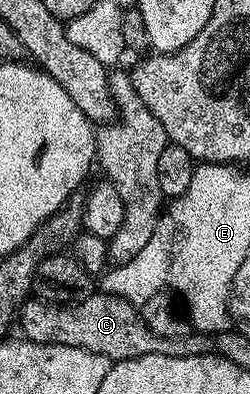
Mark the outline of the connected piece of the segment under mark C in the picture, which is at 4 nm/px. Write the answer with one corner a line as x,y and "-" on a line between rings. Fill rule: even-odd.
97,291
90,298
77,304
54,304
39,298
29,298
20,307
18,324
23,339
39,344
61,344
78,346
94,354
102,354
113,362
142,358
142,354
157,352
167,356
207,356
213,351
211,335
193,331
182,338
162,338
154,334
141,320
140,313
120,296

